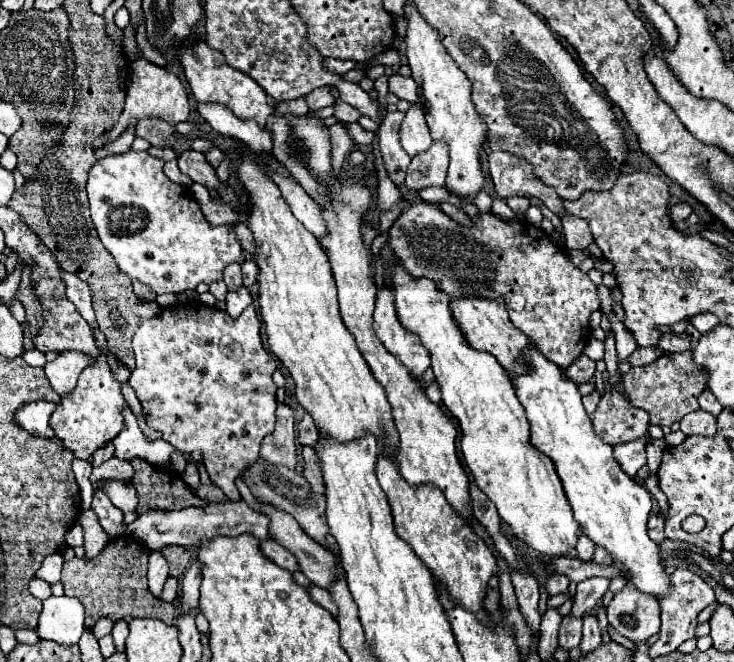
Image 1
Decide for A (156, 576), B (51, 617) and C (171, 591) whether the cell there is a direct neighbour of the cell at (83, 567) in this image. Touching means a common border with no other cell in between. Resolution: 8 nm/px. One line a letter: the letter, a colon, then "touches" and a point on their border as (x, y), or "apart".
A: touches (146, 578)
B: touches (81, 604)
C: touches (166, 600)

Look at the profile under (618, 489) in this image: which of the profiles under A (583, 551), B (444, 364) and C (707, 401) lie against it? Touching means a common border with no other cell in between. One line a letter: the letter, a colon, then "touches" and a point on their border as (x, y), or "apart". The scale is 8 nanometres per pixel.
A: touches (590, 539)
B: touches (544, 454)
C: apart

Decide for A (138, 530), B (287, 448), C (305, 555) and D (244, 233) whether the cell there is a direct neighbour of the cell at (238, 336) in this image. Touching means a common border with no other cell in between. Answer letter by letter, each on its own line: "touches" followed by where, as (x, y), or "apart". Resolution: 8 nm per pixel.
A: touches (234, 501)
B: touches (270, 432)
C: touches (237, 487)
D: apart

